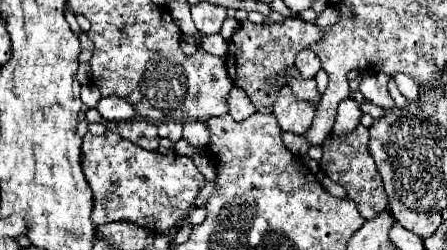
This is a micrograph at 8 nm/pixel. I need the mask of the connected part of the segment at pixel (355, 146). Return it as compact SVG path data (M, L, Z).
M357 125L355 131L343 137L327 137L321 145L323 149L323 159L321 159L321 171L339 183L341 187L347 189L347 195L351 201L355 201L359 213L365 219L377 217L381 211L387 209L387 195L383 189L383 181L375 169L375 161L367 151L367 141L369 141L369 129L363 125Z

